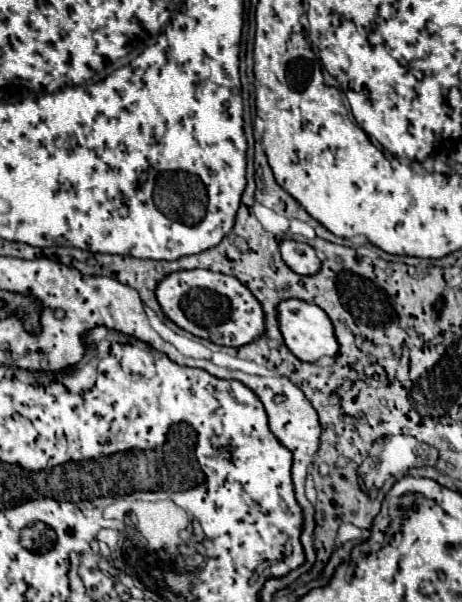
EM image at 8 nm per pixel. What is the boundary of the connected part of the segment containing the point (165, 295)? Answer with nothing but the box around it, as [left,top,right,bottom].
[156,269,264,347]

